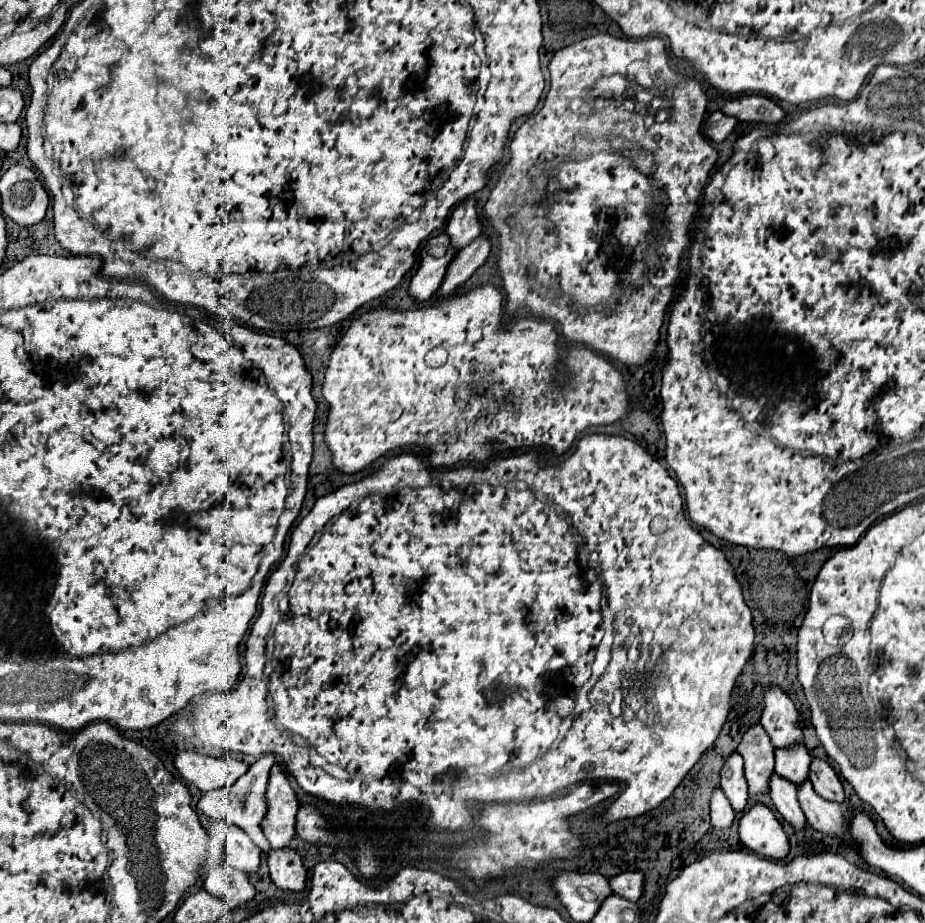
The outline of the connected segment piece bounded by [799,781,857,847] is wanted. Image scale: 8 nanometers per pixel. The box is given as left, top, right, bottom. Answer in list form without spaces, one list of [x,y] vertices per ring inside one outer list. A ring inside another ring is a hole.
[[[805,781],[799,787],[799,803],[801,803],[803,813],[807,815],[807,823],[815,831],[825,833],[829,837],[837,837],[837,839],[841,839],[853,847],[857,845],[849,833],[853,811],[849,809],[847,803],[839,805],[839,803],[825,801],[823,797],[817,797],[811,781]]]

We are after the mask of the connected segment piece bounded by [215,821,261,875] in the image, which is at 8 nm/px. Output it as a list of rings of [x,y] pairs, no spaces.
[[[217,821],[215,833],[223,833],[227,837],[227,853],[229,853],[227,863],[233,869],[241,869],[247,875],[255,873],[259,869],[259,863],[261,863],[259,849],[245,831],[241,831],[239,827],[229,825],[225,821]]]

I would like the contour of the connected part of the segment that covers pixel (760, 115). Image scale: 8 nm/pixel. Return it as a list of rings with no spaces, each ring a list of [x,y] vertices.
[[[741,95],[727,101],[721,111],[739,121],[751,123],[779,123],[783,119],[783,109],[763,95]]]

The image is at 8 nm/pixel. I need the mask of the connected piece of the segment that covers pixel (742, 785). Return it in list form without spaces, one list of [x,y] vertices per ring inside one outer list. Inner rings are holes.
[[[733,753],[721,771],[721,789],[729,799],[735,813],[743,813],[747,807],[747,781],[743,775],[743,761],[739,753]]]

